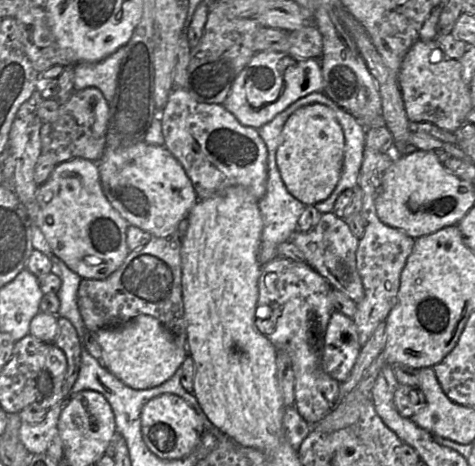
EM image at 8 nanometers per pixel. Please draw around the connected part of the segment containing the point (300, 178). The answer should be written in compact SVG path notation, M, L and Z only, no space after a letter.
M313 103L294 111L283 127L276 152L277 166L289 193L305 206L327 199L341 176L344 150L342 127L329 107Z

